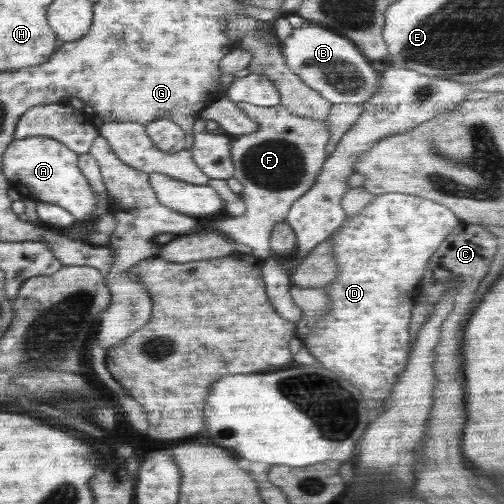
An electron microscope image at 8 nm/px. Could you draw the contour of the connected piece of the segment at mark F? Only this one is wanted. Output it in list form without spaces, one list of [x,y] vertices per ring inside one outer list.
[[[236,101],[236,105],[258,124],[258,131],[235,135],[230,143],[233,177],[243,186],[240,196],[246,204],[246,213],[242,217],[218,220],[214,230],[245,244],[254,257],[270,261],[269,242],[274,224],[286,222],[291,206],[314,186],[325,163],[331,135],[329,124],[324,120],[294,116],[281,104],[263,107]]]

